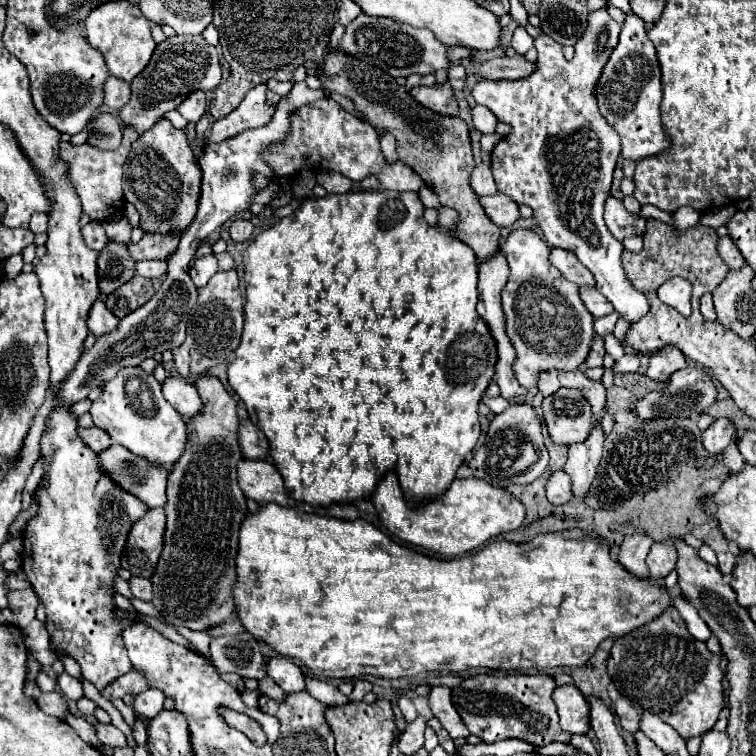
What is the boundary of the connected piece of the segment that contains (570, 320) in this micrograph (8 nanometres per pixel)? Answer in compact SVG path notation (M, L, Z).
M514 230L502 244L508 260L510 276L502 292L502 306L506 314L506 330L518 352L514 374L526 388L534 386L540 372L546 370L576 370L582 368L592 336L594 318L578 296L578 286L564 280L564 276L548 262L550 246L532 230Z

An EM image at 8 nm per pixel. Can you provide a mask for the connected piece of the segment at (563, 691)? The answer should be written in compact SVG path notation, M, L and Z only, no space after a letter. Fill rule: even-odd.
M572 684L560 686L554 690L552 700L560 714L560 726L568 734L586 734L590 730L588 702L580 694L580 690Z

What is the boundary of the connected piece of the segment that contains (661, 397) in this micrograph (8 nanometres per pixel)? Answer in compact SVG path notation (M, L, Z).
M686 366L684 370L678 370L672 374L670 382L664 386L664 392L650 392L646 394L638 406L636 414L640 420L650 420L656 416L678 416L678 418L688 418L692 414L702 414L706 408L714 404L714 382L712 376L698 366Z

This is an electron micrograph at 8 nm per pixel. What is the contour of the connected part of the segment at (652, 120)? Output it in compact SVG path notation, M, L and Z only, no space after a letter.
M628 14L618 46L612 50L604 72L600 74L600 84L596 86L596 100L600 114L608 120L608 124L618 132L622 142L622 158L642 160L650 156L658 156L670 148L670 138L664 132L660 120L660 102L662 102L662 82L660 82L660 64L656 58L656 50L652 40L646 34L644 20Z

